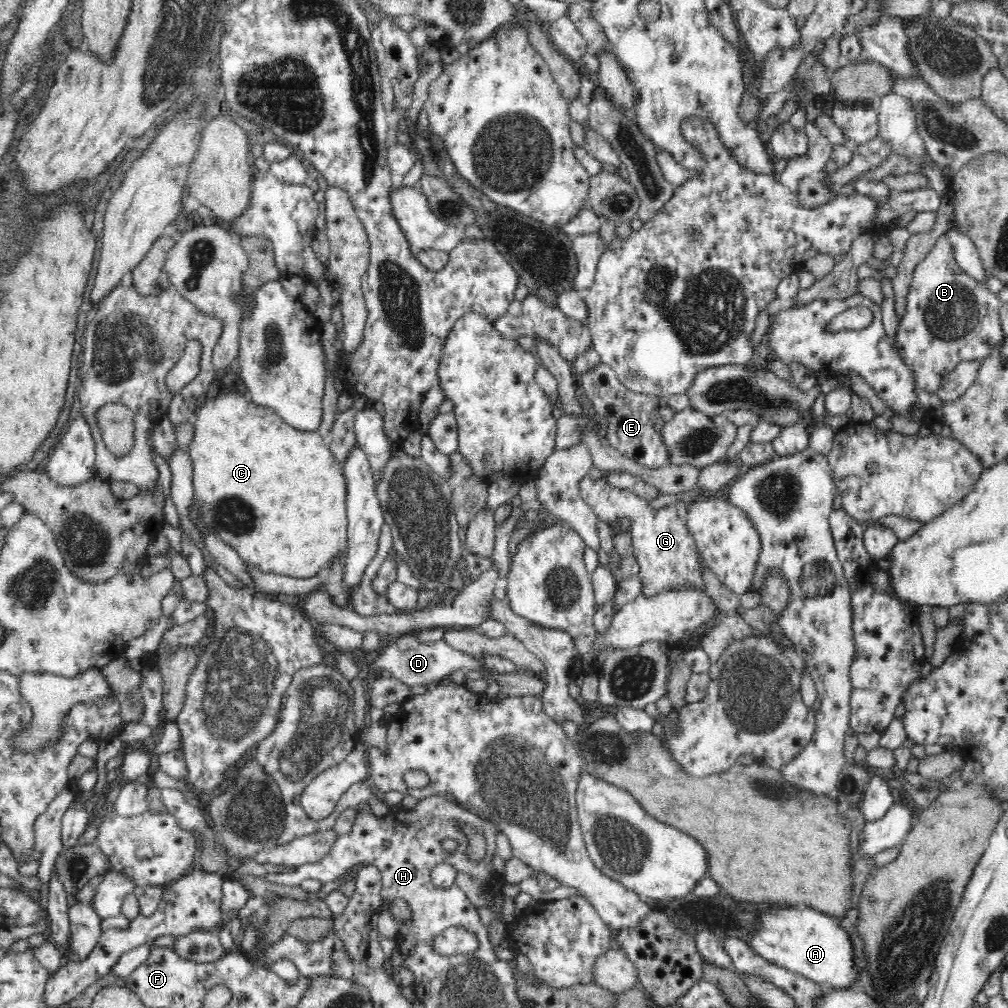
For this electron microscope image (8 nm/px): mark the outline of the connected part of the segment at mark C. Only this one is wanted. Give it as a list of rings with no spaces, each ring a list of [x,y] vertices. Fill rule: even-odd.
[[[238,393],[219,394],[216,400],[204,400],[202,408],[195,412],[192,420],[195,427],[193,442],[188,448],[188,455],[192,457],[194,481],[193,503],[197,508],[196,513],[202,519],[204,527],[226,544],[230,545],[246,563],[250,563],[265,573],[280,574],[292,578],[317,577],[322,570],[328,570],[334,558],[340,558],[348,548],[347,537],[347,484],[342,466],[336,461],[334,453],[329,449],[327,440],[318,431],[302,431],[289,426],[282,418],[278,417],[274,410],[254,405],[248,395]]]

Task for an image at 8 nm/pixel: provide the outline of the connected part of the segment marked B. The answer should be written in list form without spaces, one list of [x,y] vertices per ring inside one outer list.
[[[946,233],[914,268],[908,289],[906,311],[893,336],[893,348],[913,370],[915,387],[938,394],[948,374],[962,362],[985,360],[1005,337],[999,308],[1002,302],[986,284],[974,280],[956,262]]]

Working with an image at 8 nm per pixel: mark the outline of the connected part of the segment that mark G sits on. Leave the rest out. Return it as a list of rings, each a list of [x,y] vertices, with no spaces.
[[[588,475],[579,480],[580,497],[584,499],[598,518],[610,523],[618,518],[630,518],[633,554],[640,570],[638,577],[642,581],[642,594],[654,595],[666,587],[674,587],[690,581],[701,585],[702,571],[694,537],[687,527],[687,508],[684,502],[677,502],[662,509],[652,509],[648,502],[630,490],[611,486],[606,479],[592,480]]]

